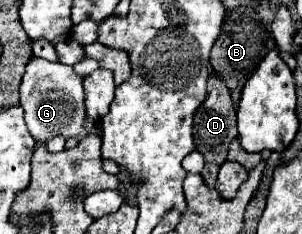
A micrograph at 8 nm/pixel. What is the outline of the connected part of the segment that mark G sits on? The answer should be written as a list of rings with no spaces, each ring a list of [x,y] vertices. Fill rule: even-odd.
[[[40,57],[28,61],[26,73],[20,83],[20,105],[26,115],[28,131],[36,141],[48,141],[54,135],[84,137],[88,133],[100,133],[100,123],[90,121],[84,111],[84,89],[82,77],[78,77],[70,65],[50,63]]]

